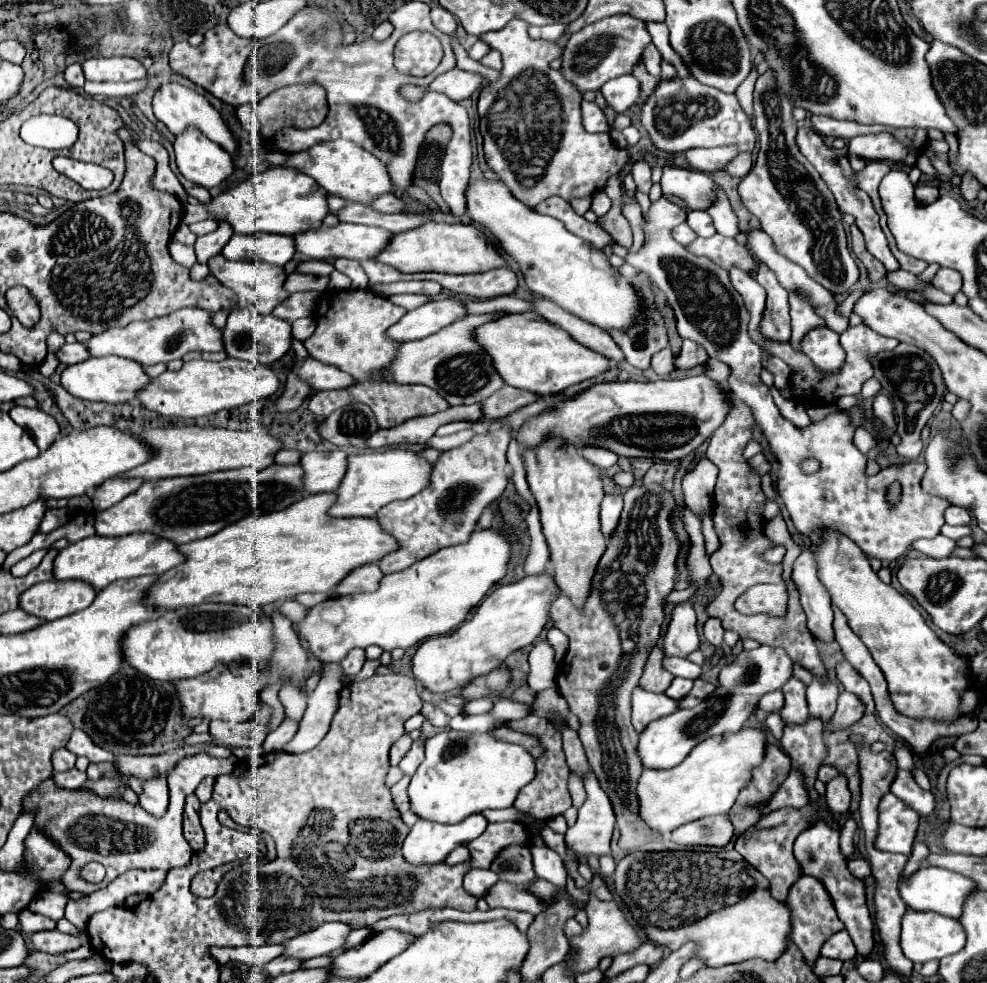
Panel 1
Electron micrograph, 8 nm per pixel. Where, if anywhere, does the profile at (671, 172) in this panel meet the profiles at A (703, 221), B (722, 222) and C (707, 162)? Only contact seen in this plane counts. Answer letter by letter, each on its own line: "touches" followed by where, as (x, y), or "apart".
A: touches (698, 209)
B: touches (713, 197)
C: touches (698, 169)

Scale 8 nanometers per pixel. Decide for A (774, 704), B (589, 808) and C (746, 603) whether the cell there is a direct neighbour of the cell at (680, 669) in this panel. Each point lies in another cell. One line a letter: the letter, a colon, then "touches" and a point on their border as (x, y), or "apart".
A: apart
B: apart
C: apart

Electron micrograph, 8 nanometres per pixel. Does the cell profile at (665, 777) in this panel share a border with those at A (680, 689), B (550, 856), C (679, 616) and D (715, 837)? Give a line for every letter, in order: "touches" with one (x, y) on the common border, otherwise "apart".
A: apart
B: apart
C: apart
D: touches (697, 819)

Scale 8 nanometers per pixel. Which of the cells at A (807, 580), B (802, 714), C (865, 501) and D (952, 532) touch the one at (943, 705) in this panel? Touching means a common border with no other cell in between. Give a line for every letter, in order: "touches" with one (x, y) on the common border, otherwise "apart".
A: touches (821, 580)
B: apart
C: touches (847, 537)
D: apart

